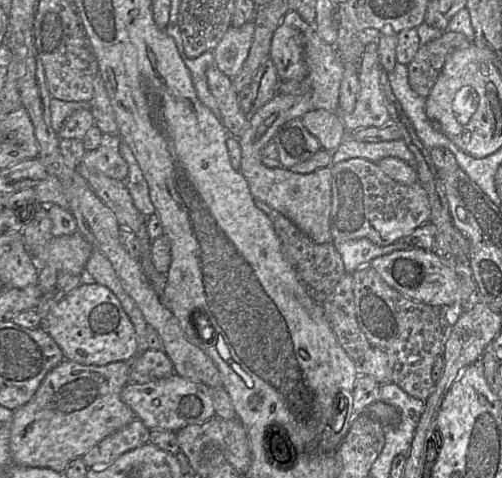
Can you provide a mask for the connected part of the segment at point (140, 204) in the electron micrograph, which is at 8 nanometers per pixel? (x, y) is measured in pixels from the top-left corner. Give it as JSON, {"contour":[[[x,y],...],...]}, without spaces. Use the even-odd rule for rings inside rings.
{"contour":[[[123,140],[119,143],[119,152],[129,168],[128,176],[125,180],[126,189],[132,197],[136,209],[148,218],[155,213],[155,208],[149,198],[147,182],[132,151]]]}

